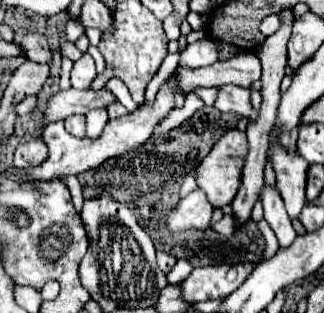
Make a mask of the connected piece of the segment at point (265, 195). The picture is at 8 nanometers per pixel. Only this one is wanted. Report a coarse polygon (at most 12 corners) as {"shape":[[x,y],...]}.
{"shape":[[265,184],[259,192],[265,220],[289,246],[297,234],[285,212],[277,186]]}

